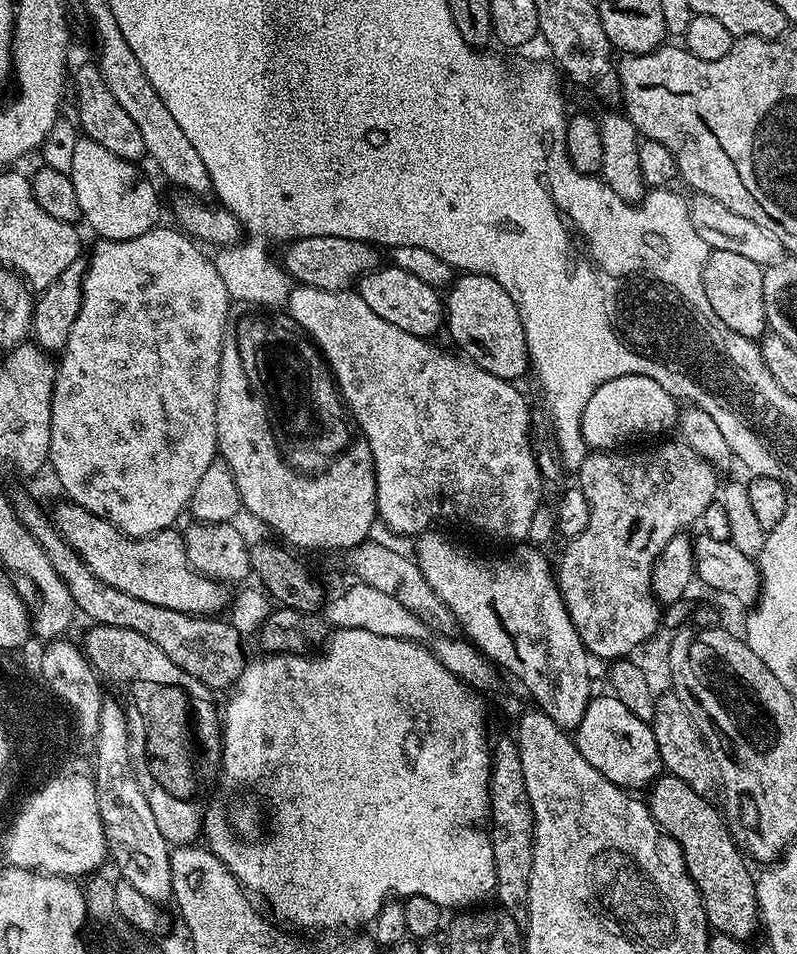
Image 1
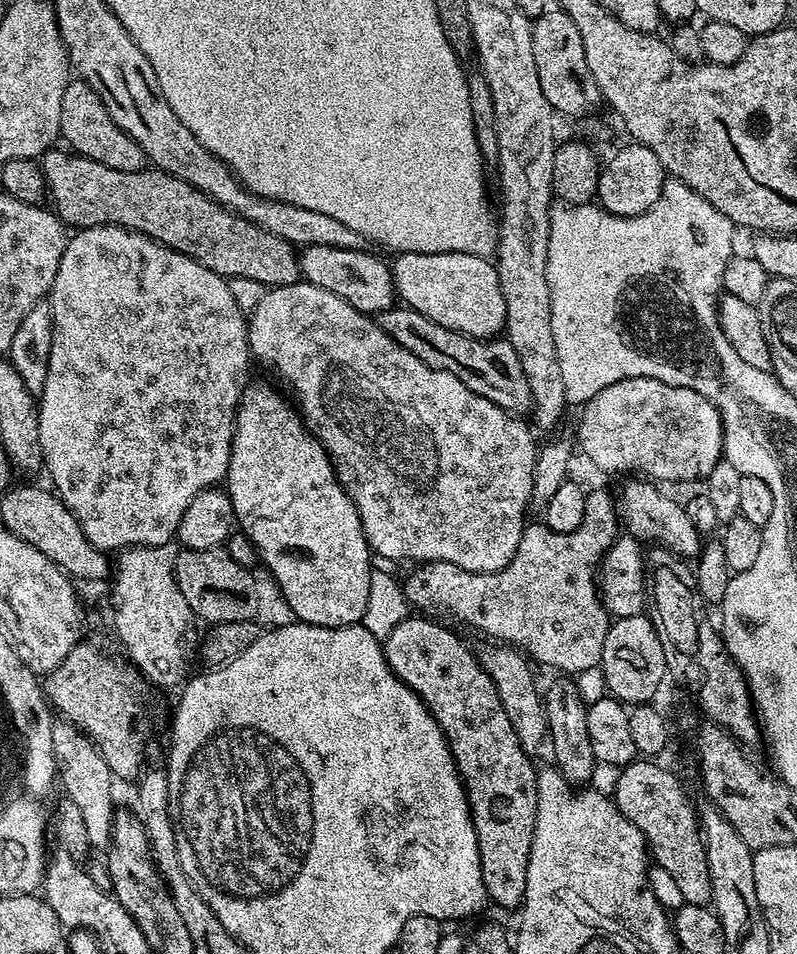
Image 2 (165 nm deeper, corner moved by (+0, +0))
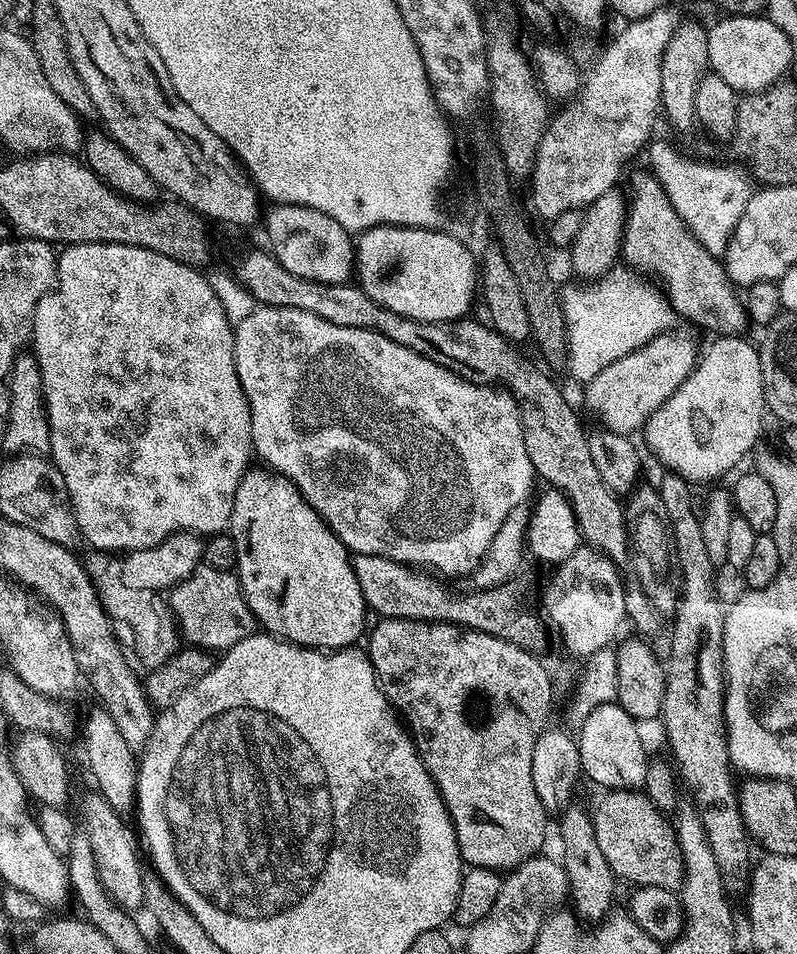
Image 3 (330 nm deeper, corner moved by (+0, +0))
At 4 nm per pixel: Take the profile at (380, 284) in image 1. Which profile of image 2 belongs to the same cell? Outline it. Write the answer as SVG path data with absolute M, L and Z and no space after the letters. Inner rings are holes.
M310 246L299 253L300 274L307 283L322 286L330 294L338 294L354 310L365 314L379 314L397 303L396 283L392 281L389 261L379 260L375 251L342 250L338 246Z

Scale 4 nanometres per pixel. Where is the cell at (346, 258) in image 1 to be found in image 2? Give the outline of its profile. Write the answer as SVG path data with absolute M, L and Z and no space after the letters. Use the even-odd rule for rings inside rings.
M49 150L44 153L42 167L44 181L48 183L47 199L50 204L52 200L51 207L65 225L79 230L113 224L119 228L129 228L132 232L141 232L143 236L149 236L151 240L165 244L170 250L194 258L194 262L206 266L206 270L214 270L214 274L228 280L246 278L268 288L301 283L300 257L293 244L262 230L262 226L242 218L238 213L223 208L194 186L182 182L182 178L174 178L169 172L162 172L155 166L145 166L137 172L110 170L110 166L102 166L102 162L77 156L71 151L56 151Z

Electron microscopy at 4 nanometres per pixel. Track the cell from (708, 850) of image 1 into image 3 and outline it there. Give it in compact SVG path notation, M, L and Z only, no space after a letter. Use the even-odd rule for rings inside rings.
M617 788L605 791L603 795L600 805L597 806L596 812L591 813L591 817L598 846L602 854L606 854L606 862L612 875L621 881L629 880L629 885L632 886L645 884L679 893L684 884L684 863L673 821L665 813L660 812L658 806L654 806L654 802L643 791Z

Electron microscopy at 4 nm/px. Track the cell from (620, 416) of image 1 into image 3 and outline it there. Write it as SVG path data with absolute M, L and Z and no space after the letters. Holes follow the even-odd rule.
M741 335L715 337L705 352L703 349L686 382L652 412L645 423L644 435L651 452L668 467L665 469L691 484L708 482L724 475L757 447L762 418L766 416L764 379L759 349L744 339Z

